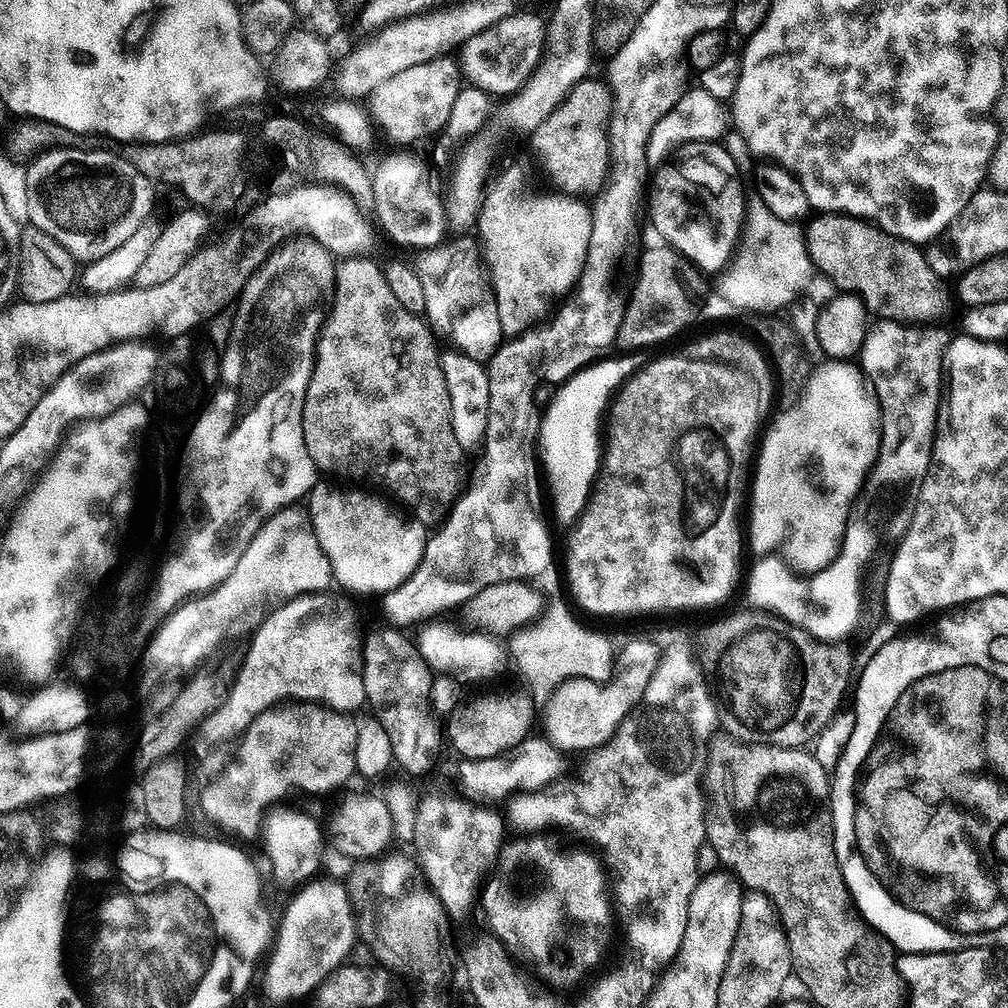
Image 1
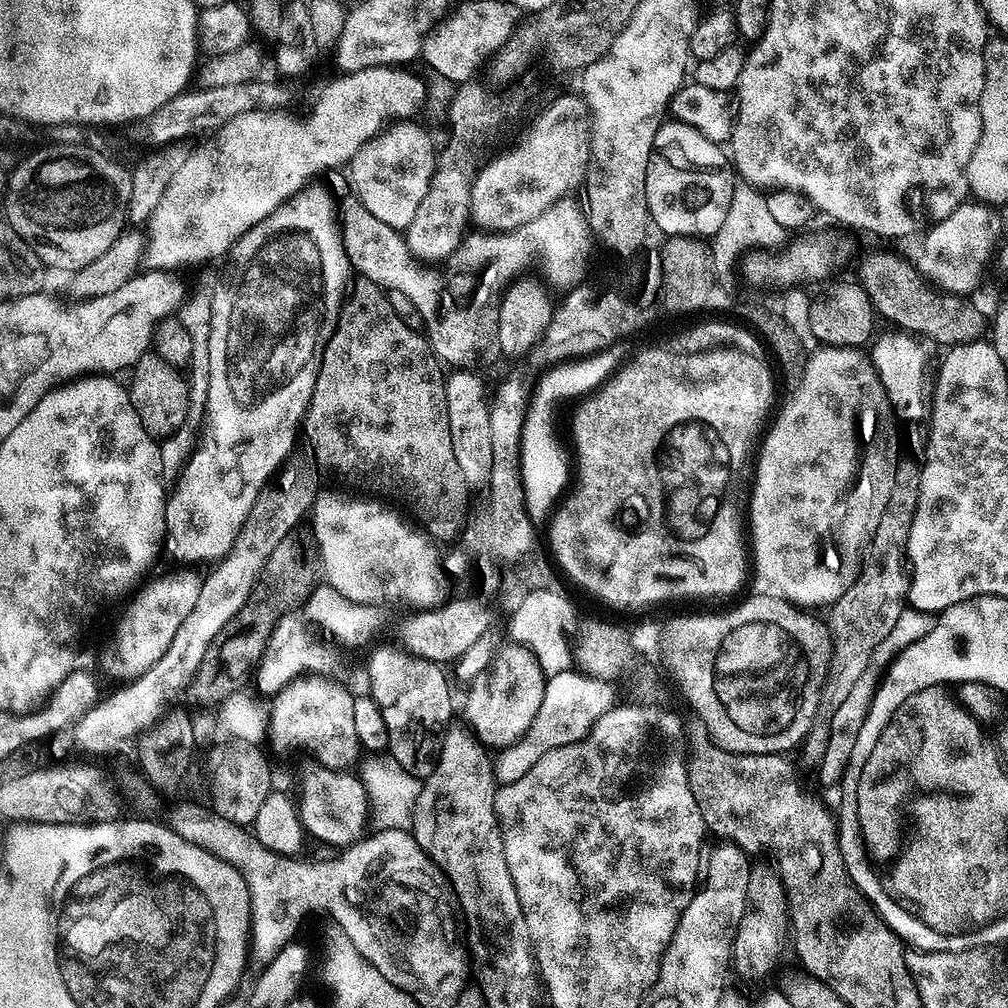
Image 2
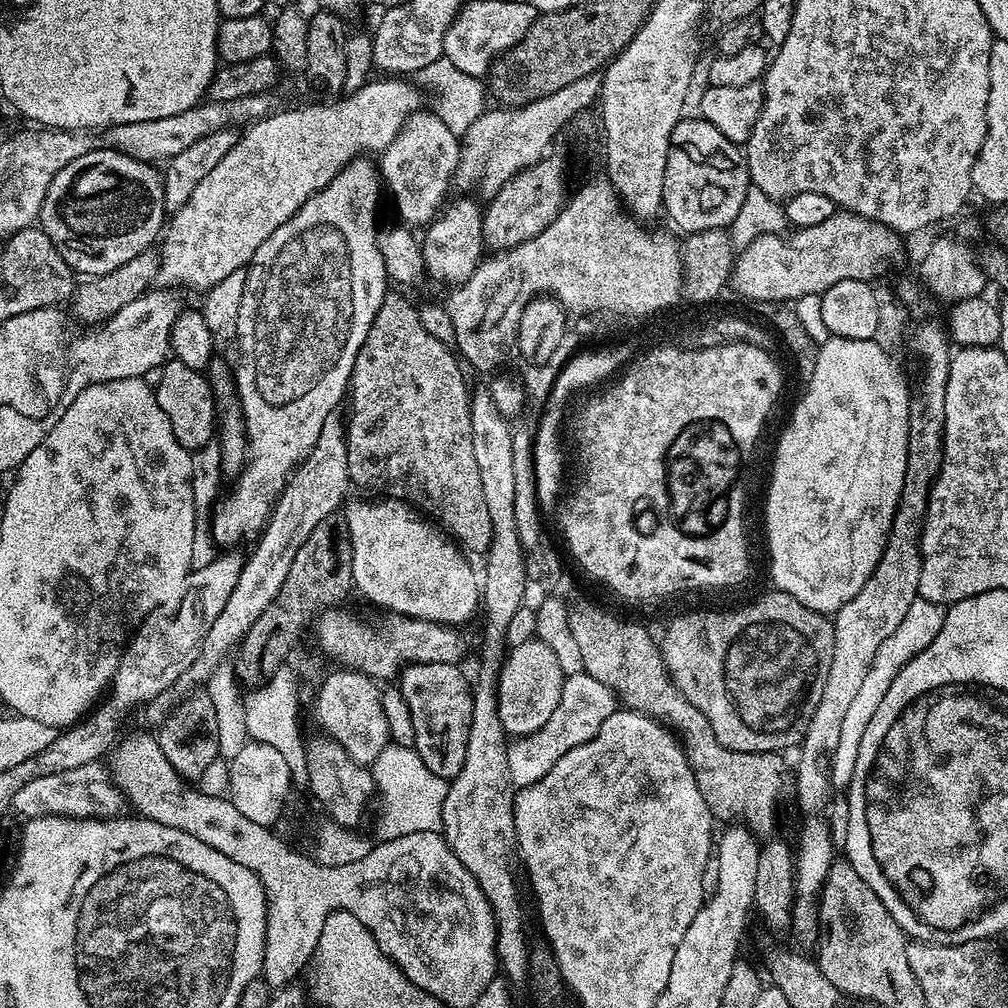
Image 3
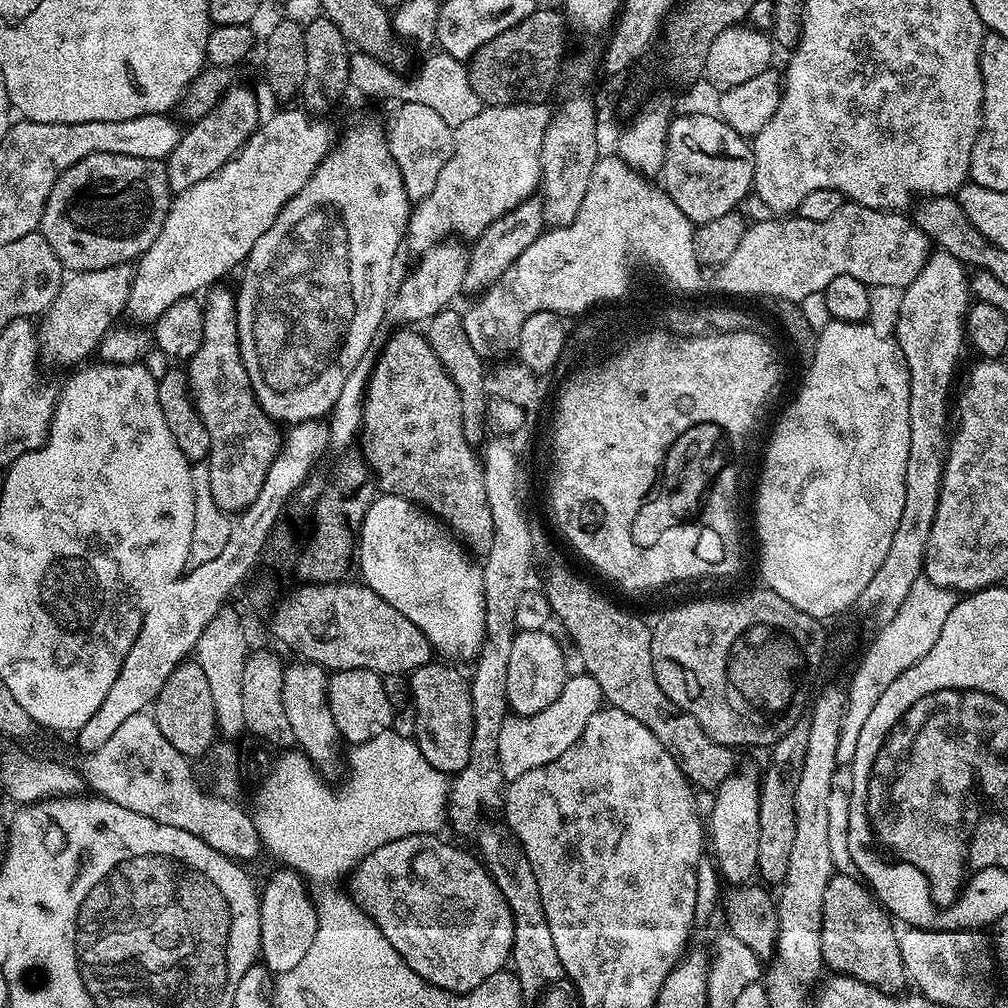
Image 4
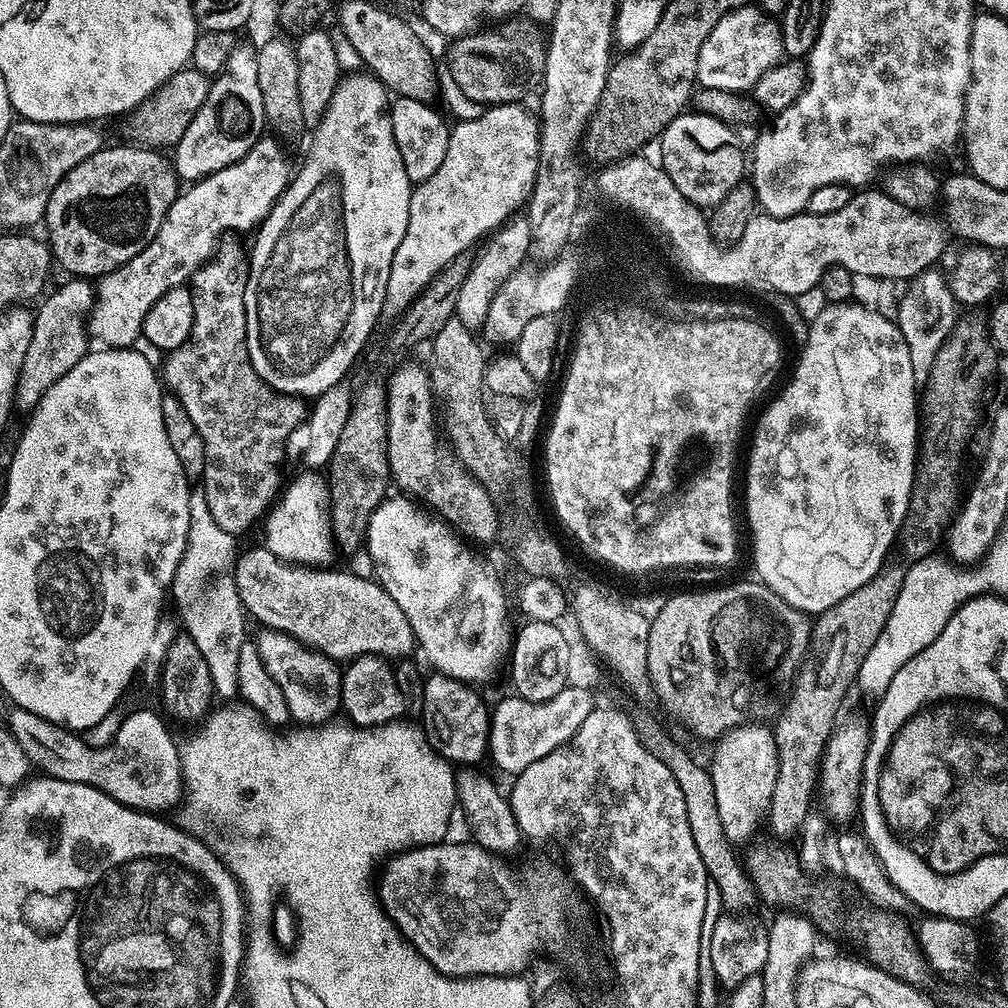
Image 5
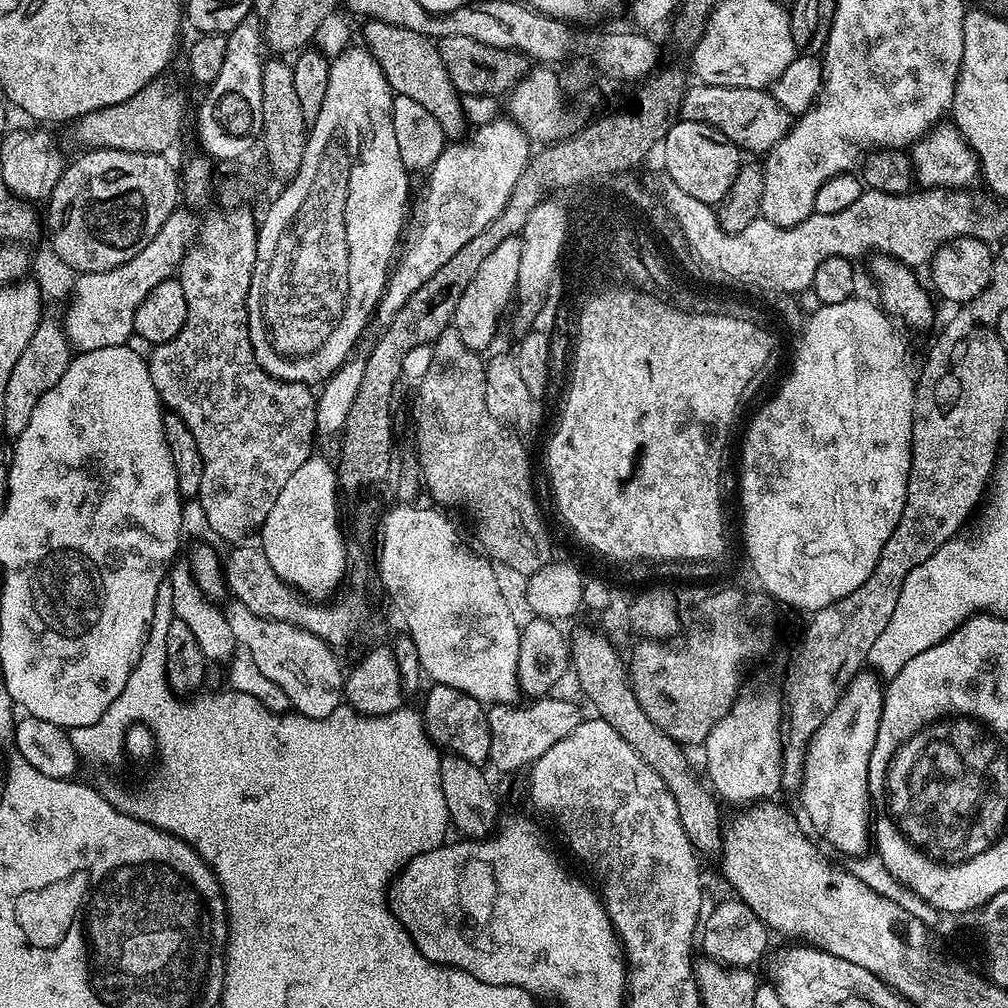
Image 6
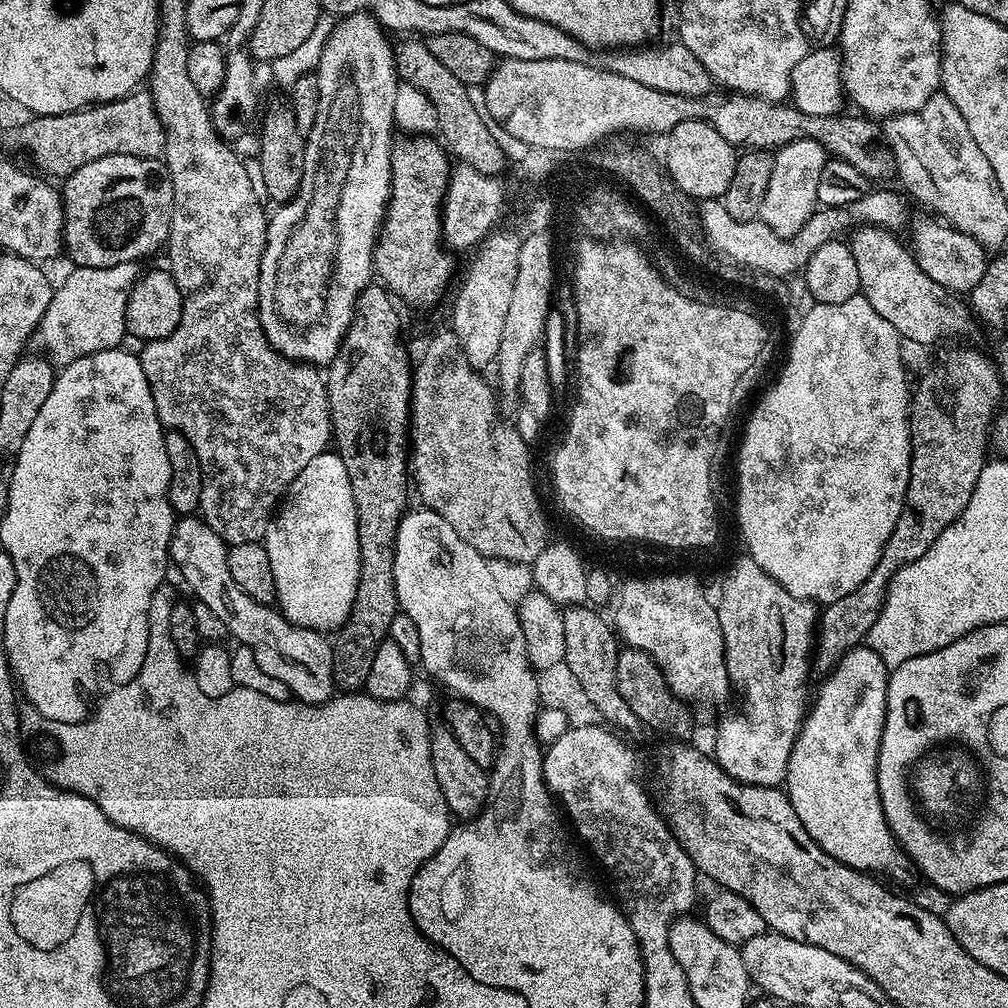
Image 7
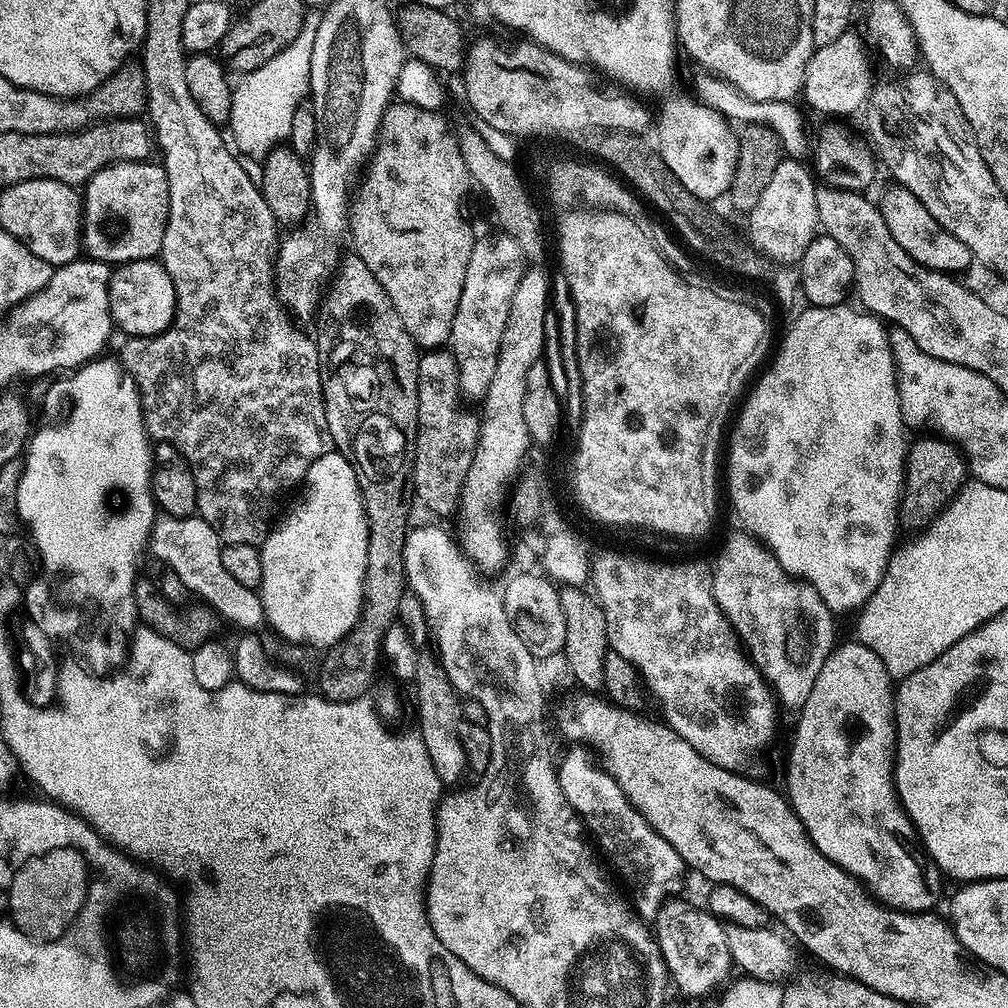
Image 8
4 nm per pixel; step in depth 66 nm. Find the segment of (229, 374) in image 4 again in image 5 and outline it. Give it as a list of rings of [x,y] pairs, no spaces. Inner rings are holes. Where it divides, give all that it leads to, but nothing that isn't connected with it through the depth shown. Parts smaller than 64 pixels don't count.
[[[228,248],[225,252],[224,249],[217,251],[216,255],[203,268],[198,269],[193,274],[190,287],[194,298],[194,326],[192,327],[192,333],[181,348],[175,348],[174,351],[167,353],[165,360],[168,361],[165,362],[164,368],[162,364],[162,380],[167,391],[176,396],[183,409],[189,414],[191,421],[194,422],[199,434],[202,436],[202,441],[205,442],[205,470],[202,477],[202,487],[205,492],[206,503],[214,516],[214,521],[218,522],[222,529],[230,533],[241,534],[240,532],[246,531],[247,528],[254,527],[256,519],[258,519],[258,524],[261,517],[267,513],[277,499],[278,491],[282,486],[282,482],[280,484],[280,463],[285,463],[286,460],[287,439],[290,438],[291,432],[306,419],[306,406],[304,408],[303,402],[300,401],[303,399],[297,398],[295,395],[277,394],[273,389],[269,388],[262,378],[258,378],[258,374],[250,362],[250,354],[246,350],[246,310],[244,309],[246,299],[244,291],[248,288],[248,260],[244,257],[243,250],[240,248]]]

